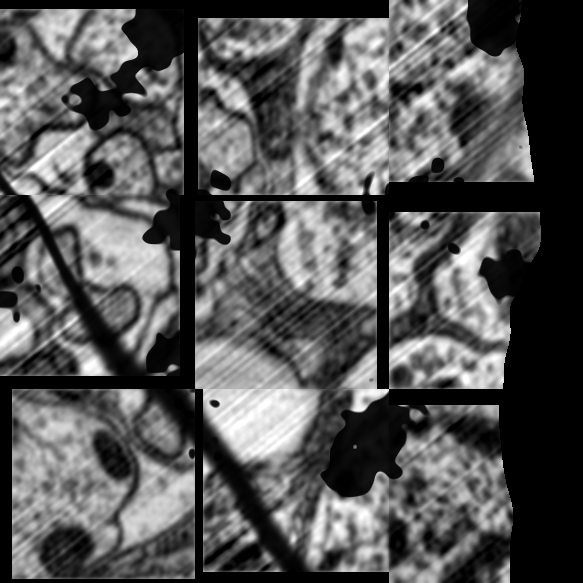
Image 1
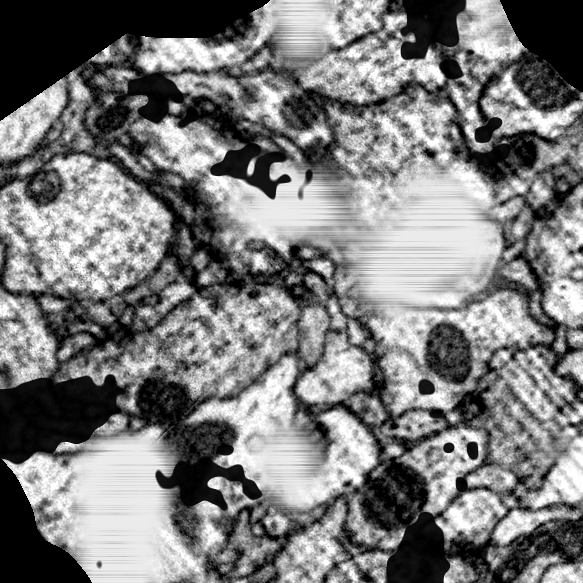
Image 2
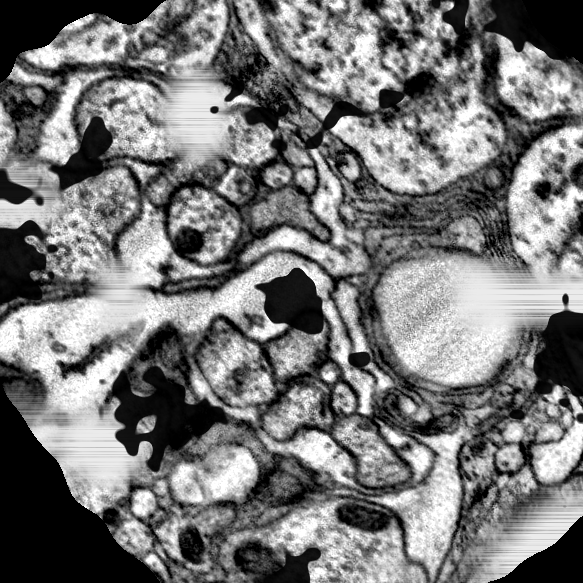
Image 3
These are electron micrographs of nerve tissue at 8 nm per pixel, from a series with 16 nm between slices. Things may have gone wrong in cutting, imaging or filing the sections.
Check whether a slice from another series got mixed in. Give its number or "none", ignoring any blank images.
2

